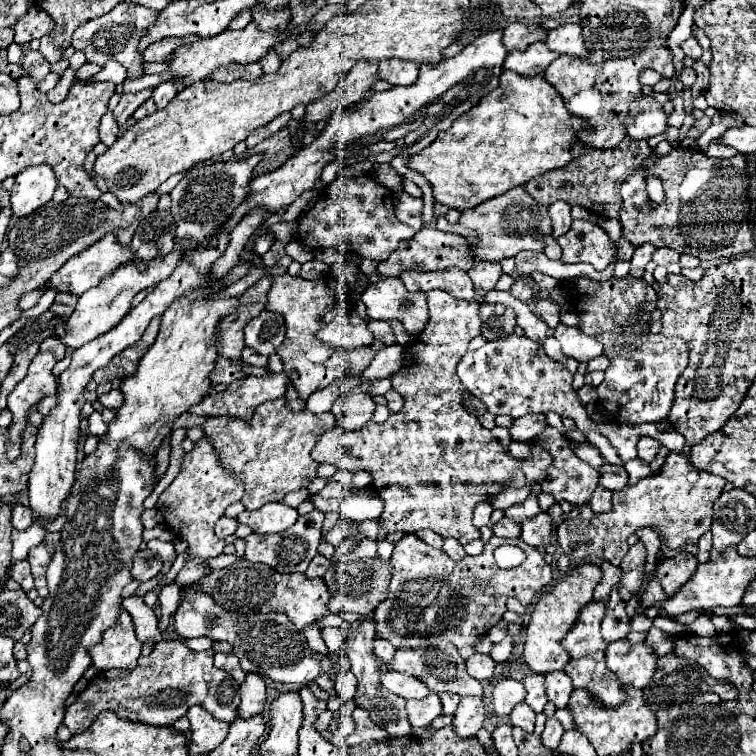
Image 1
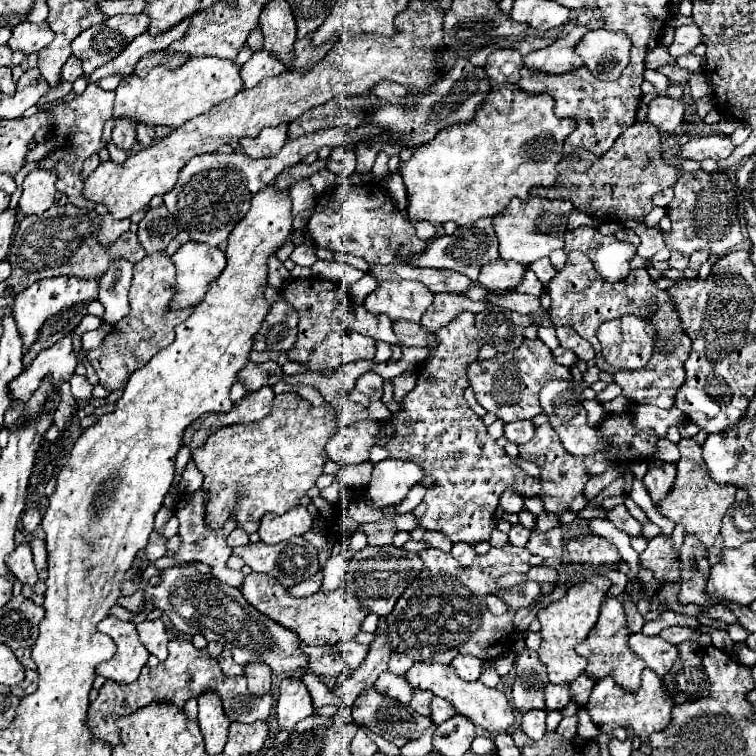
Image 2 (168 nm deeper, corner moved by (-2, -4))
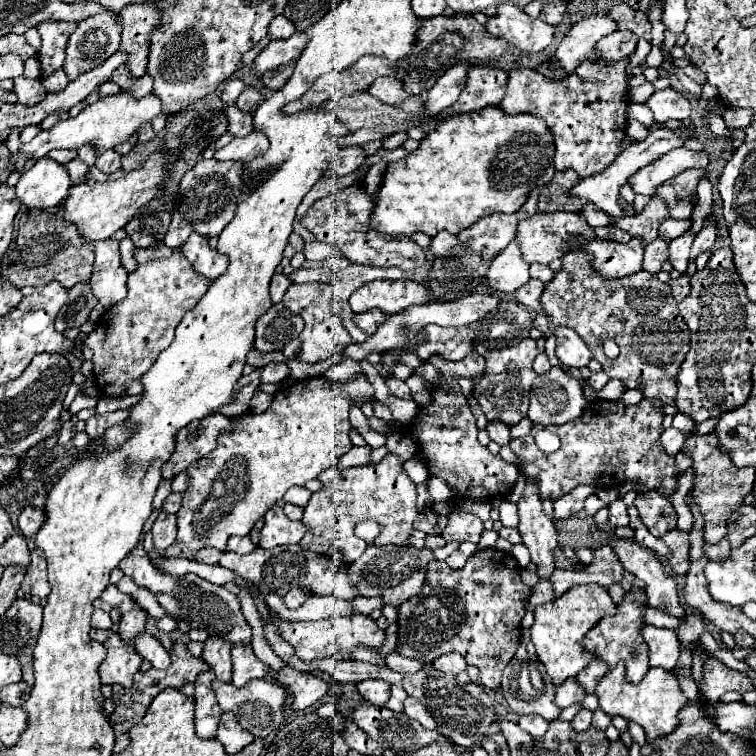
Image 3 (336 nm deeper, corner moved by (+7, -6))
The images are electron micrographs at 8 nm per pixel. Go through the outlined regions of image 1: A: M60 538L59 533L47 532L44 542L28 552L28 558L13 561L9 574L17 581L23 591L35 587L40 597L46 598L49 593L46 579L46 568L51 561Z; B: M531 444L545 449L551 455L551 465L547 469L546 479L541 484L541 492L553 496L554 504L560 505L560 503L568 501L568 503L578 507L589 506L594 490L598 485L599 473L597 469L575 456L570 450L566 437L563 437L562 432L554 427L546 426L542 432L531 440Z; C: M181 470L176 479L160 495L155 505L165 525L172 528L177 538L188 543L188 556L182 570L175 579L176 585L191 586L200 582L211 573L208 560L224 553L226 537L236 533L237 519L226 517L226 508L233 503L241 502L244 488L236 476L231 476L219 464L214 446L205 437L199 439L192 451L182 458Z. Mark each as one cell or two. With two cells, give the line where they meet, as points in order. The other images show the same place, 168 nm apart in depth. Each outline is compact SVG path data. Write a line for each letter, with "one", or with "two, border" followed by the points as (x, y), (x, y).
A: two, border (28, 558), (30, 572), (35, 586)
B: one
C: two, border (224, 516), (216, 522), (214, 528), (215, 533), (224, 539)

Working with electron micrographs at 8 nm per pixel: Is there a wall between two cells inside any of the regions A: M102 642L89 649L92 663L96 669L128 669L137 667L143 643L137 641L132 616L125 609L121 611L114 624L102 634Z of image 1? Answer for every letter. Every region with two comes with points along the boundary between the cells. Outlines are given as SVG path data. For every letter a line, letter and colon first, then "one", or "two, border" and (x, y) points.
A: one

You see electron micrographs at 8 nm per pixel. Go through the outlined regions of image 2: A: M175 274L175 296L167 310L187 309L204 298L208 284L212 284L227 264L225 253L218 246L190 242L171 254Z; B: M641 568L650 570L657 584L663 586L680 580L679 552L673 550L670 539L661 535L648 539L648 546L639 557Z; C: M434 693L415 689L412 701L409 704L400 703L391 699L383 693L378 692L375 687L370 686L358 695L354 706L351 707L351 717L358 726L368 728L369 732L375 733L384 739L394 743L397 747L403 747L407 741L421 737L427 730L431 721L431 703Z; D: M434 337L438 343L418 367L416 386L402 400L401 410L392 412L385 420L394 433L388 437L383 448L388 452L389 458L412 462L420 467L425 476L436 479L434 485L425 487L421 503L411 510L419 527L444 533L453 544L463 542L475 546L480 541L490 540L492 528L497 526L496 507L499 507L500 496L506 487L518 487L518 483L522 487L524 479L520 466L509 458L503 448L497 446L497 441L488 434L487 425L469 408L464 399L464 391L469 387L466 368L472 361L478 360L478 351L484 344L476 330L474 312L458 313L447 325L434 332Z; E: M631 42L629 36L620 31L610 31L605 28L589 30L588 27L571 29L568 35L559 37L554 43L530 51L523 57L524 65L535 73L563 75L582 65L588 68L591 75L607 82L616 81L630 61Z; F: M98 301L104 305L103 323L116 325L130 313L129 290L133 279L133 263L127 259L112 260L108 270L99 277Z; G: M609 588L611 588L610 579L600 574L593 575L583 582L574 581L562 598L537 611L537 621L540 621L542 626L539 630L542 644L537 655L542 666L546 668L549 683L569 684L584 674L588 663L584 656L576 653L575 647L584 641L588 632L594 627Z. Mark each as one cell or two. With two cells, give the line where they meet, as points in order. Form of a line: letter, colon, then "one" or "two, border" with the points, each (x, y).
A: one
B: one
C: two, border (409, 704), (413, 710), (430, 718)
D: one
E: two, border (588, 29), (574, 46), (574, 52), (583, 64)
F: one
G: one

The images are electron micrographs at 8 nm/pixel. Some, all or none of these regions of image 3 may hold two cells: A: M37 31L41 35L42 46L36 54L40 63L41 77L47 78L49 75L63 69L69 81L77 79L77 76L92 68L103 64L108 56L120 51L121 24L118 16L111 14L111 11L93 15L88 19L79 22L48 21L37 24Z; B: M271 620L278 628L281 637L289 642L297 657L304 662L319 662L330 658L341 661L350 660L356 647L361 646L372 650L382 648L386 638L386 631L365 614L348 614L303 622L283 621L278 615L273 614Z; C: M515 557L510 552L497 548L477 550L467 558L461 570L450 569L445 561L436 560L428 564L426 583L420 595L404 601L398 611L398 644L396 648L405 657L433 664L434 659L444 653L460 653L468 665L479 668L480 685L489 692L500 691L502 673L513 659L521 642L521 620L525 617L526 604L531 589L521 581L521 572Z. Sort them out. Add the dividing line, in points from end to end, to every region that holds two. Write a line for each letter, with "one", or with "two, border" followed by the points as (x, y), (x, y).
A: two, border (76, 22), (75, 28), (66, 41), (62, 67)
B: one
C: one

